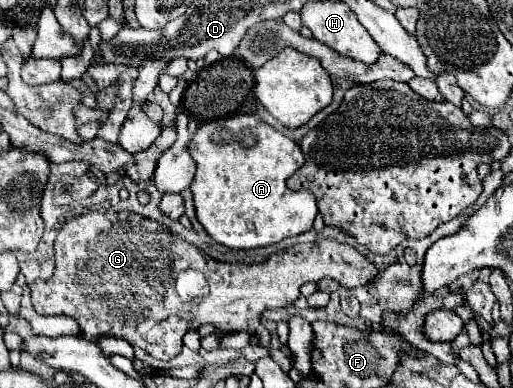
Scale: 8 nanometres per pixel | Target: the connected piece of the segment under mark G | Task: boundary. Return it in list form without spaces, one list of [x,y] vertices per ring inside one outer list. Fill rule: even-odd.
[[[87,212],[81,214],[57,232],[55,240],[55,272],[47,280],[35,280],[29,284],[33,308],[41,316],[63,314],[77,320],[83,330],[83,338],[95,342],[101,336],[115,336],[127,340],[131,346],[147,350],[157,360],[171,360],[183,348],[183,336],[187,330],[197,330],[201,324],[213,324],[221,332],[249,332],[259,338],[261,346],[269,346],[271,334],[265,334],[261,314],[267,308],[285,308],[299,298],[299,288],[305,282],[319,282],[321,278],[333,278],[343,288],[355,288],[369,284],[373,272],[371,262],[353,250],[353,246],[339,244],[337,240],[319,238],[309,244],[297,244],[269,256],[261,264],[229,264],[219,262],[201,252],[191,242],[173,234],[151,218],[143,218],[135,212]]]

